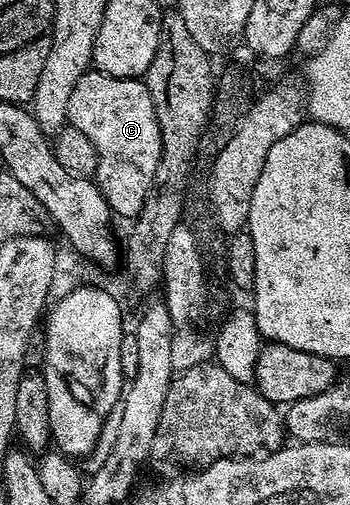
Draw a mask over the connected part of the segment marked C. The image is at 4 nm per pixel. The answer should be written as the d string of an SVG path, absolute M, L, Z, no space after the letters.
M90 71L83 74L79 79L79 83L75 83L75 87L71 91L71 97L67 99L67 121L70 126L78 128L95 147L95 151L97 152L95 184L99 187L103 199L107 199L110 209L113 210L118 218L136 218L143 207L143 199L147 199L147 191L151 191L151 179L155 179L155 167L159 167L159 159L161 158L161 128L157 122L155 107L153 106L153 100L149 94L149 88L145 85L144 80L135 77L112 77L106 73L98 73L96 71Z

